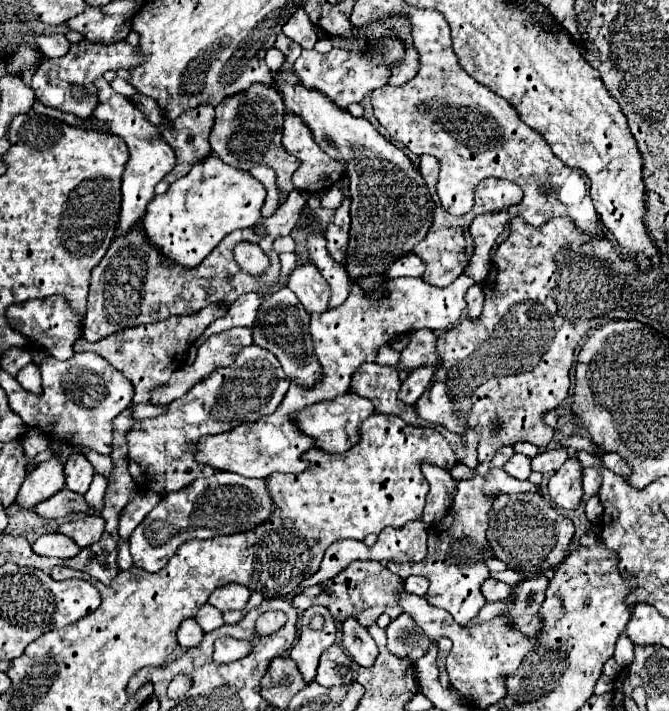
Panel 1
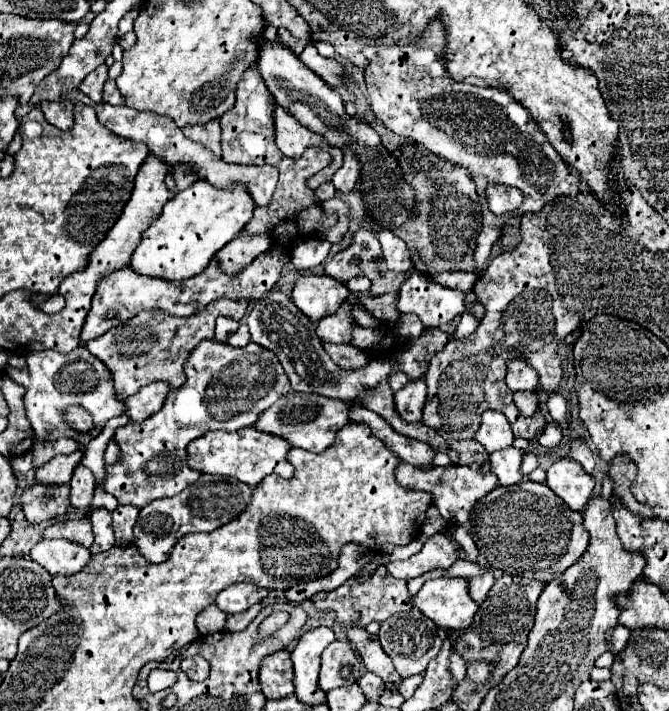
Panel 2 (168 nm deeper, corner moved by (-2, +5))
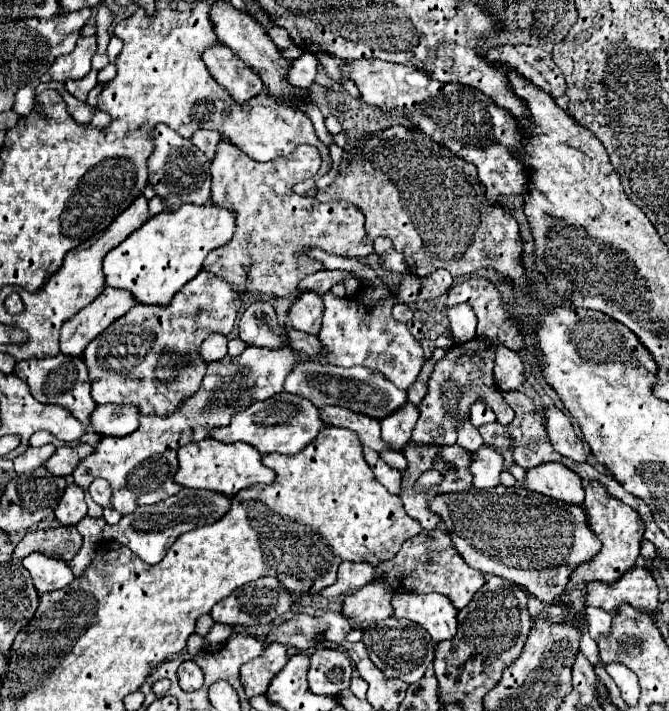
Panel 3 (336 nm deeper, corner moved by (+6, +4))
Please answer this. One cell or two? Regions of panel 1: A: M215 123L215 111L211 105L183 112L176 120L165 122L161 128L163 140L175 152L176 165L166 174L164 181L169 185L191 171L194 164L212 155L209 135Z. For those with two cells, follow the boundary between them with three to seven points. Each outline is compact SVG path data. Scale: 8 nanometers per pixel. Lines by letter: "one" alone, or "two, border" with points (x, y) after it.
A: one

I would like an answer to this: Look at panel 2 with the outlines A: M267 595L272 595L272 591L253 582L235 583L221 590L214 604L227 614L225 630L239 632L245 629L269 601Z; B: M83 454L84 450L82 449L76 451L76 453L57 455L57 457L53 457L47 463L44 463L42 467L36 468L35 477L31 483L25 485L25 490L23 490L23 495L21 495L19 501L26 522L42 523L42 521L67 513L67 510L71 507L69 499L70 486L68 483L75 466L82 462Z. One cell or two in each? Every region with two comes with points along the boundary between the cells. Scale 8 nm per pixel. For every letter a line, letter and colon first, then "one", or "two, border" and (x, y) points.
A: two, border (264, 602), (258, 601), (242, 612), (227, 614)
B: two, border (31, 483), (49, 483), (67, 484)

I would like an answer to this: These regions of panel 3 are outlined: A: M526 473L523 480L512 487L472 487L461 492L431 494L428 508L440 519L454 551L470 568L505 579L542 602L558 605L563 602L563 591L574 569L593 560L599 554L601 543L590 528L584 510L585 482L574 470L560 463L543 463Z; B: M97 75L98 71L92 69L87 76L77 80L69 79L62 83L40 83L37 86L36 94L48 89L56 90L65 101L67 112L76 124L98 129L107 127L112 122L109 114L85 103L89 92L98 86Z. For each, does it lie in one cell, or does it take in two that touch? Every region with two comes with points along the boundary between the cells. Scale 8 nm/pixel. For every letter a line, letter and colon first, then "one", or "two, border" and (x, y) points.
A: two, border (517, 485), (560, 501), (574, 502), (582, 505)
B: two, border (62, 82), (62, 85), (70, 94), (84, 102)

